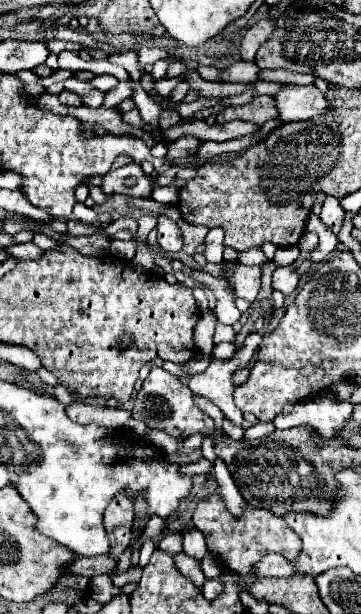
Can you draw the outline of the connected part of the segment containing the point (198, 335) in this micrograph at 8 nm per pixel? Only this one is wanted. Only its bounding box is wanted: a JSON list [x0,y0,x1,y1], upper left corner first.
[195,310,217,356]

